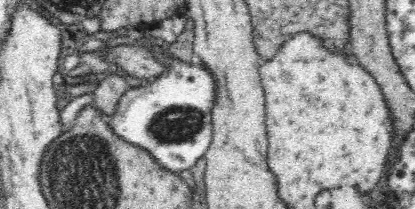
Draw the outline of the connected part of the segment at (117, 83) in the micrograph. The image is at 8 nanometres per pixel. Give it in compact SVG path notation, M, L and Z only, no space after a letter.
M109 74L109 76L102 77L93 92L92 104L99 107L107 116L112 115L119 106L121 96L130 87L131 85L119 74Z

